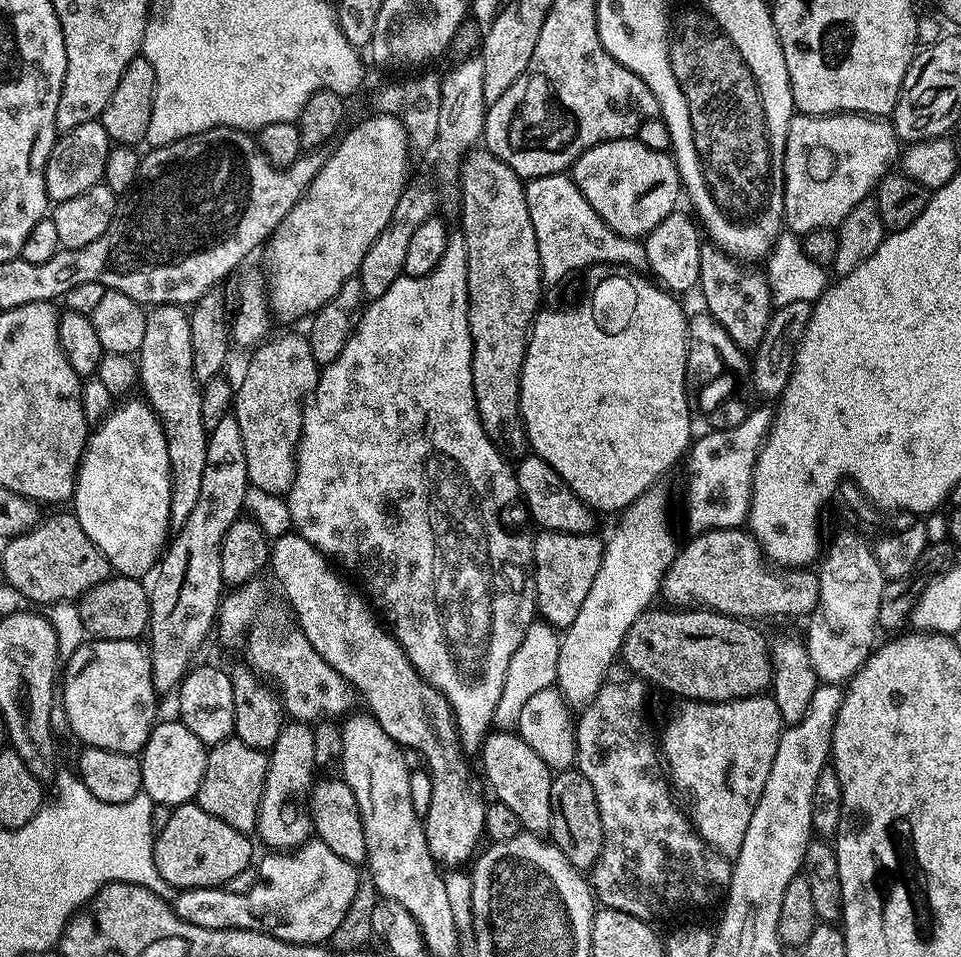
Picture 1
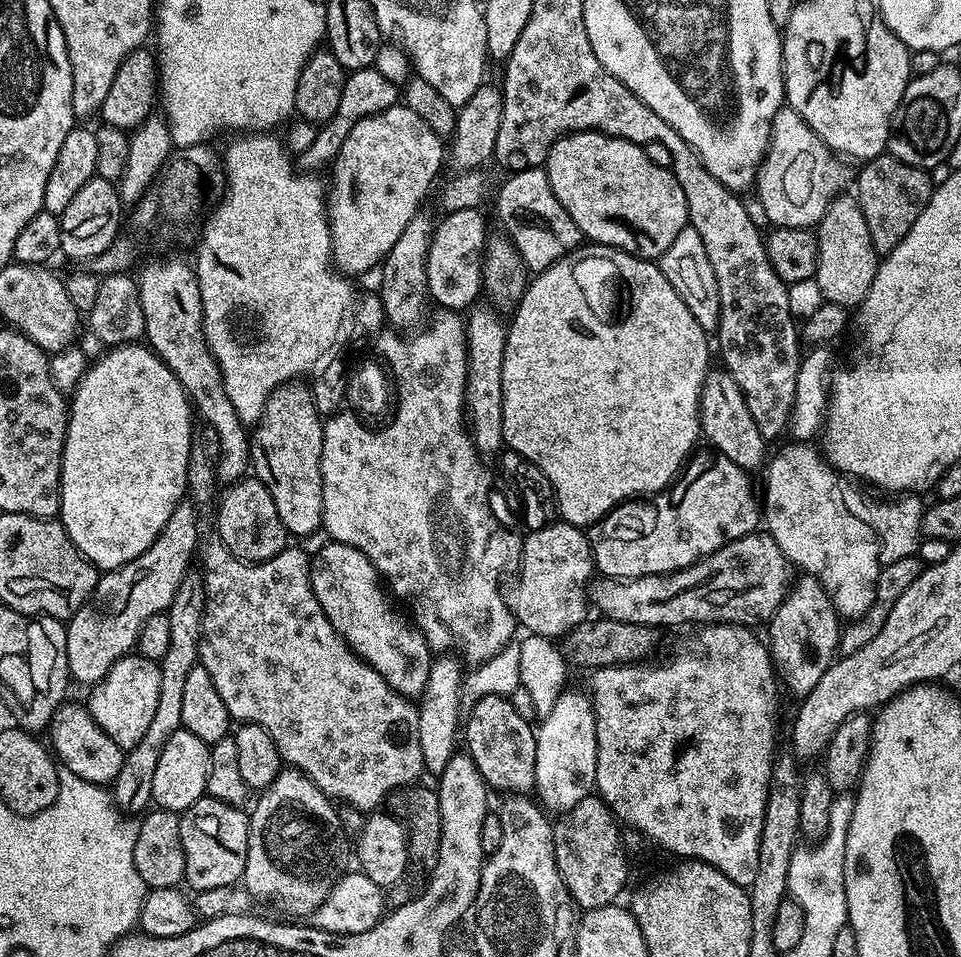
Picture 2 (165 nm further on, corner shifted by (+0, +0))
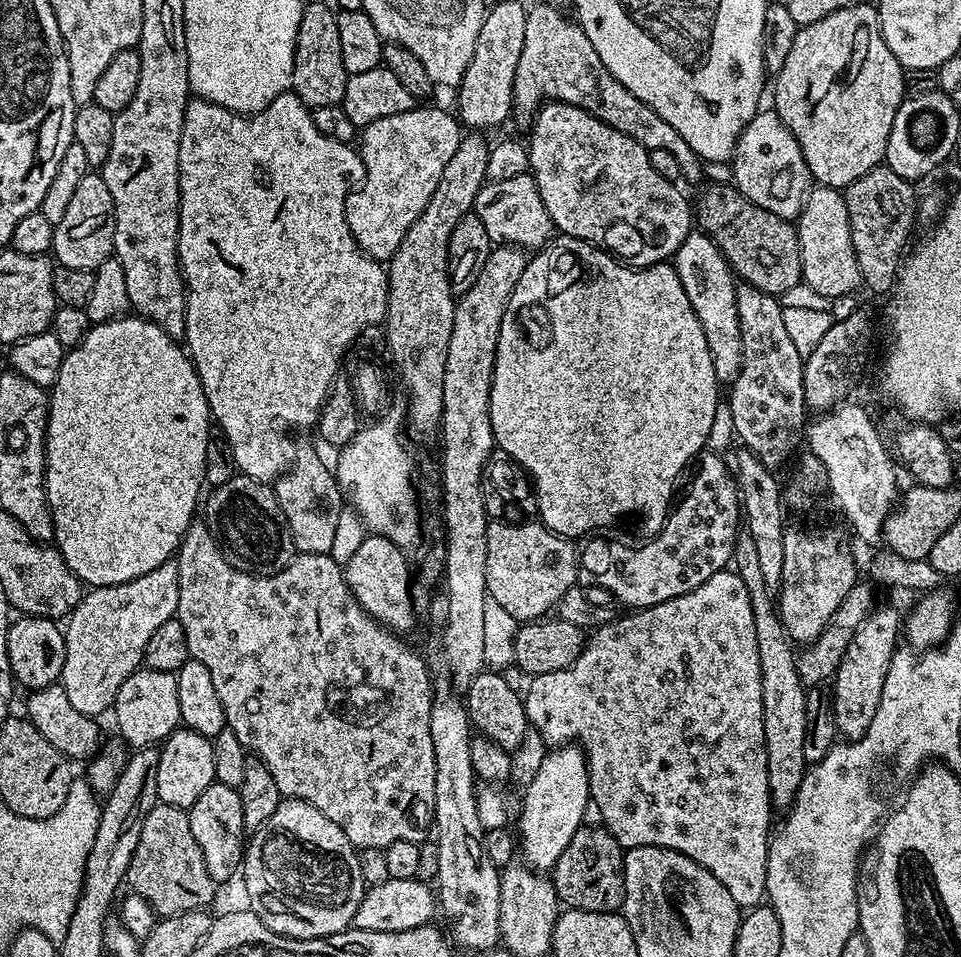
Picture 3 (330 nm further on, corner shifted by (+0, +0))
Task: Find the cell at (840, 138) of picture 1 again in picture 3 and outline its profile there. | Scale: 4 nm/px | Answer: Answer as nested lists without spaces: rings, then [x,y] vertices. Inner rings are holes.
[[[761,110],[742,130],[730,161],[731,179],[752,203],[784,220],[795,221],[804,208],[804,200],[814,187],[806,158],[782,118],[774,110]]]

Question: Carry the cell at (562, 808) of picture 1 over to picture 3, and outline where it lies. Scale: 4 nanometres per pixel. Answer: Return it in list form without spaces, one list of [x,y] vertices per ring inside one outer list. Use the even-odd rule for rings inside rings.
[[[581,826],[570,838],[570,846],[562,850],[558,862],[550,870],[556,899],[565,909],[577,908],[587,912],[619,913],[623,906],[623,858],[625,849],[603,826]]]

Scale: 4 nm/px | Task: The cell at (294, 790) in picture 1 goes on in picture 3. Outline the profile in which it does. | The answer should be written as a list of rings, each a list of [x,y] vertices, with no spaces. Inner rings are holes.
[[[287,798],[281,799],[278,810],[274,810],[274,814],[270,814],[270,818],[266,818],[266,822],[262,822],[262,826],[251,833],[244,854],[243,876],[244,892],[248,895],[247,907],[269,930],[283,936],[285,940],[322,940],[325,936],[349,931],[353,927],[352,919],[358,910],[358,902],[362,902],[366,891],[366,883],[359,870],[358,852],[353,848],[350,838],[346,838],[346,834],[342,834],[340,827],[335,822],[330,822],[330,818],[326,818],[326,814],[322,814],[322,810],[310,806],[310,802]]]

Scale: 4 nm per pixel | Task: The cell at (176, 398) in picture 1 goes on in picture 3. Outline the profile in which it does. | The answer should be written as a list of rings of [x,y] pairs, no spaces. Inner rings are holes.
[[[175,559],[166,561],[162,566],[150,570],[150,574],[142,574],[130,582],[85,591],[78,606],[67,617],[63,629],[64,665],[59,683],[64,685],[70,706],[93,718],[100,718],[107,708],[109,711],[116,703],[118,690],[122,690],[122,682],[126,682],[126,678],[130,678],[130,674],[143,665],[146,642],[150,642],[154,630],[158,630],[162,622],[173,619],[177,610],[178,566]]]

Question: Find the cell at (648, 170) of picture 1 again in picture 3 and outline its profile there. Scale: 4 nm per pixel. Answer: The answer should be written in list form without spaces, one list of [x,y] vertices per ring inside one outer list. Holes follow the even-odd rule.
[[[545,103],[535,113],[534,119],[530,124],[531,128],[532,137],[526,140],[528,167],[530,174],[536,180],[538,194],[542,194],[542,202],[546,206],[546,214],[550,214],[552,227],[557,233],[565,232],[568,235],[565,237],[572,240],[583,240],[601,250],[607,250],[611,255],[621,261],[631,262],[637,268],[646,268],[649,264],[663,264],[669,258],[675,257],[680,243],[686,239],[689,232],[693,231],[694,212],[690,207],[690,200],[688,202],[687,198],[676,189],[677,185],[673,181],[662,178],[662,174],[658,174],[658,170],[654,170],[654,166],[650,166],[649,149],[643,148],[638,142],[634,142],[634,138],[630,138],[626,134],[606,126],[606,122],[602,122],[597,116],[592,116],[586,110],[582,110],[578,106],[570,106],[569,104]]]

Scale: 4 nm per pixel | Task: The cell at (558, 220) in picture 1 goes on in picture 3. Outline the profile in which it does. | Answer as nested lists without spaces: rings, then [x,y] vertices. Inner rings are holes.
[[[531,174],[506,178],[505,181],[486,182],[476,195],[474,214],[482,226],[486,226],[486,234],[496,246],[539,250],[554,236],[552,219],[550,214],[546,214],[542,194],[538,194],[536,180]]]

